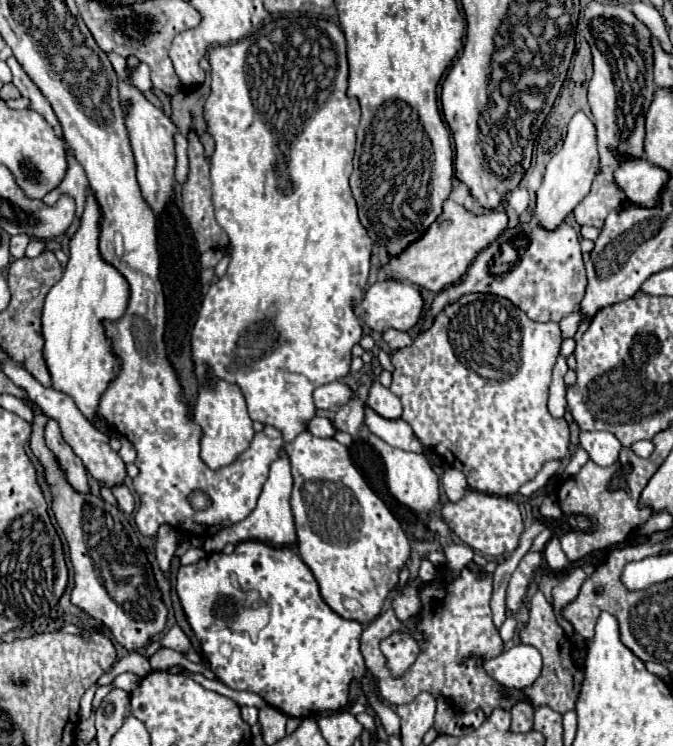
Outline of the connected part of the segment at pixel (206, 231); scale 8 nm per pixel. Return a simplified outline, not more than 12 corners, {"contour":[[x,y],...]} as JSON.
{"contour":[[188,135],[190,173],[182,185],[184,215],[198,251],[224,249],[228,235],[214,219],[208,161]]}

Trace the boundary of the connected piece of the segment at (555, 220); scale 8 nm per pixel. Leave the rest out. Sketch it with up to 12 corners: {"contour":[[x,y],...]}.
{"contour":[[584,113],[536,191],[536,223],[558,229],[588,195],[600,163]]}

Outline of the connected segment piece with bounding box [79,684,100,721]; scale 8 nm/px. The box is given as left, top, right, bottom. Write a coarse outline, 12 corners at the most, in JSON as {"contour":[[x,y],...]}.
{"contour":[[94,684],[86,691],[80,701],[80,721],[92,714],[92,701],[97,689]]}

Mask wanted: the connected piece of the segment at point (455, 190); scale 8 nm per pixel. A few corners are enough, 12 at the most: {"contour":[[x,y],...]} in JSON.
{"contour":[[455,177],[452,191],[446,201],[464,207],[470,194],[468,188]]}

